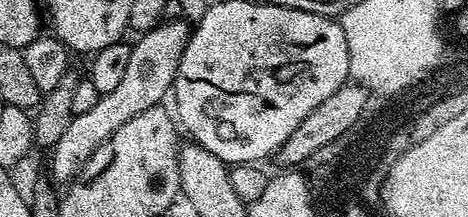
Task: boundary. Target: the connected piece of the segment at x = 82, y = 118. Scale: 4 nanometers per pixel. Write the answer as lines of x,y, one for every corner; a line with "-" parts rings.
187,20
164,21
154,31
139,34
135,38
130,59
128,60
126,71
122,71
122,79
118,82
118,87
114,91
100,94
98,103
94,103
91,111
81,108
76,117
69,120
66,131
62,134
62,139
52,146
50,156
52,156
52,174
53,182
68,183
79,174
80,168
90,159
90,155
122,123
130,123
134,115
142,115
142,111
161,104
165,99
164,96
173,92
176,84
176,76
179,71
179,63
182,61
183,52
190,32
190,25

